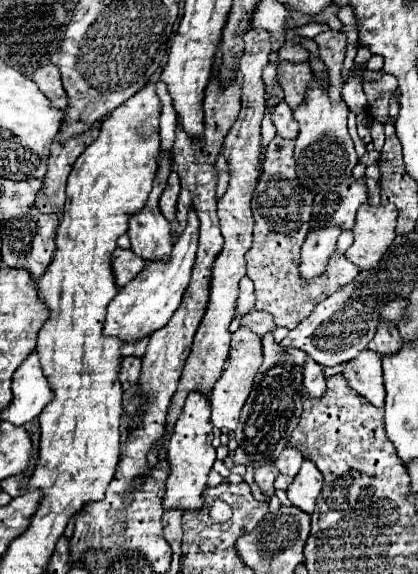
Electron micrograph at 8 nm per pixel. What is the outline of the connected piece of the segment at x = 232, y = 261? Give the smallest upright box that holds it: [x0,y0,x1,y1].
[164,29,270,439]

